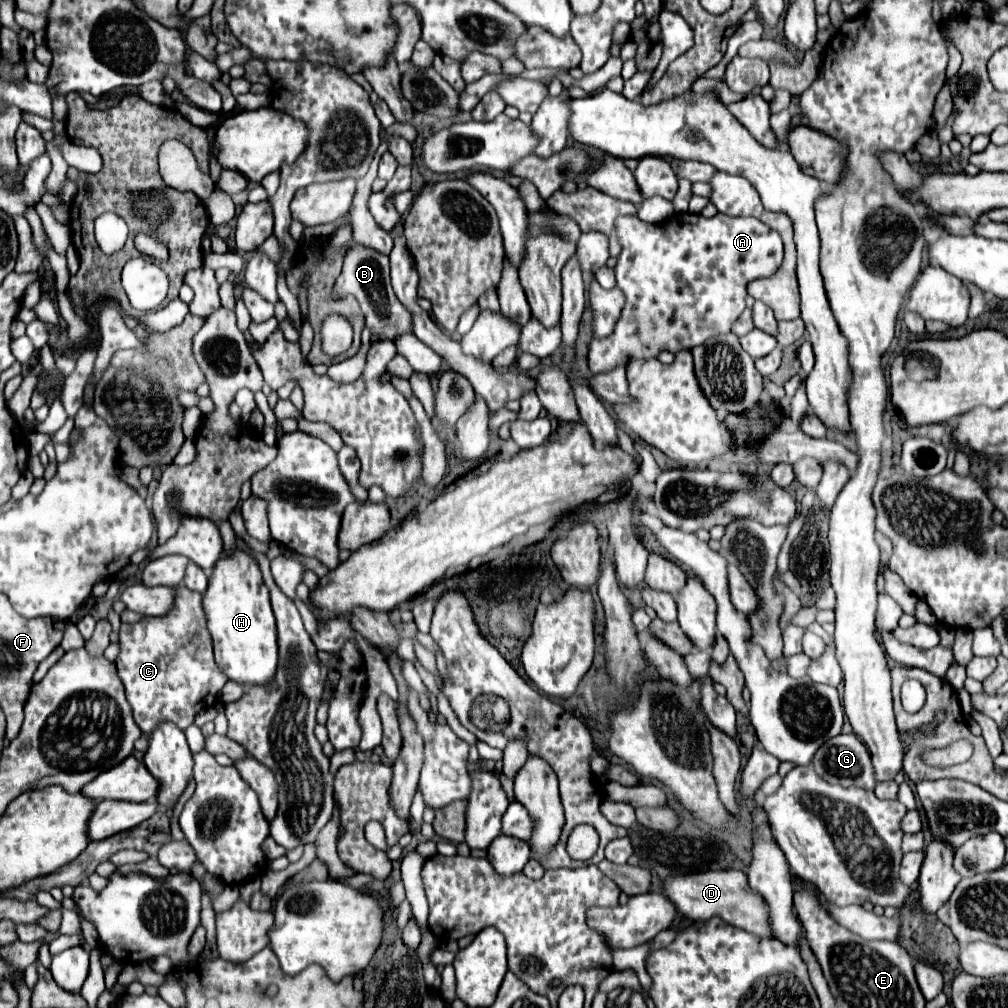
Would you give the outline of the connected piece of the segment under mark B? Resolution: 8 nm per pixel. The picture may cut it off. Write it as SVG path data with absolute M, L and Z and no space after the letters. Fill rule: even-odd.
M352 242L344 254L344 268L342 274L338 276L334 288L340 292L340 296L352 294L356 296L364 316L366 316L366 326L372 330L372 334L378 334L382 340L392 340L398 334L412 332L410 316L404 312L402 304L394 296L394 290L390 286L390 268L388 268L388 256L370 248Z

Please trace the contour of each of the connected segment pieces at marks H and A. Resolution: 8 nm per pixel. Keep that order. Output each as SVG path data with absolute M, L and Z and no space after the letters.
M236 550L230 558L222 556L220 564L216 564L216 568L212 570L210 584L204 594L202 604L204 604L204 612L208 620L208 630L214 640L214 656L216 656L218 668L228 676L228 680L236 684L270 688L276 676L276 668L278 668L278 632L276 632L276 620L274 620L272 608L270 608L268 588L252 556L244 556L242 550Z
M684 212L672 214L660 224L648 224L636 216L620 216L616 218L616 236L622 252L618 256L614 274L616 286L626 296L626 304L614 332L608 338L590 342L588 366L594 374L610 372L618 366L628 366L632 360L658 358L662 350L672 354L680 350L692 350L712 336L726 334L732 322L746 308L746 284L756 278L772 276L780 268L784 256L782 238L776 230L768 228L756 218L736 218L728 214L704 218L702 214Z

